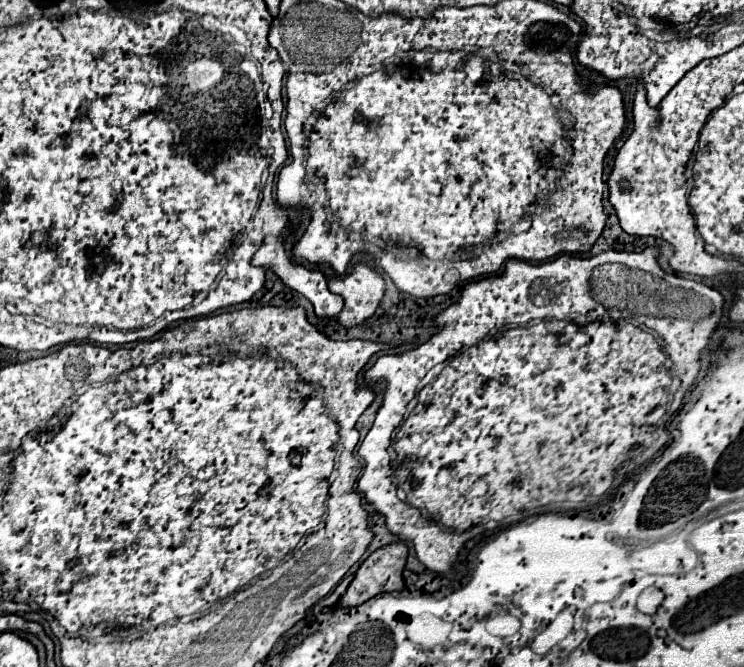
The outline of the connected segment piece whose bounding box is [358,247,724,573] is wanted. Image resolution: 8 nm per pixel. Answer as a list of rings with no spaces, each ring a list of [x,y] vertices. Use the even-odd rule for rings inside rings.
[[[648,247],[648,249],[644,249],[644,251],[640,251],[640,253],[618,253],[618,251],[604,251],[604,253],[600,253],[600,255],[594,255],[594,256],[590,256],[590,257],[585,257],[585,256],[581,256],[581,255],[569,255],[569,254],[562,254],[562,255],[560,255],[560,257],[556,257],[556,259],[554,259],[554,260],[553,260],[553,261],[548,261],[548,262],[543,262],[543,263],[540,263],[540,264],[538,264],[538,265],[535,265],[535,266],[533,266],[533,264],[530,264],[530,263],[529,263],[529,262],[525,262],[525,261],[520,261],[520,260],[516,260],[516,259],[510,259],[510,260],[508,260],[508,261],[507,261],[507,262],[506,262],[506,263],[505,263],[505,271],[504,271],[504,275],[502,275],[502,277],[496,277],[496,279],[484,279],[484,281],[478,281],[478,283],[470,283],[470,285],[466,285],[466,287],[464,287],[464,291],[462,291],[462,297],[460,297],[460,299],[458,299],[458,303],[454,303],[454,305],[450,305],[450,307],[448,307],[448,309],[446,309],[446,311],[442,311],[442,313],[440,313],[440,315],[438,315],[438,317],[436,317],[436,321],[434,321],[434,323],[436,323],[436,329],[438,329],[438,331],[436,331],[436,335],[432,335],[432,339],[430,339],[430,341],[426,341],[426,343],[424,343],[424,345],[416,345],[416,347],[414,347],[414,349],[410,349],[410,351],[406,351],[406,353],[402,353],[402,355],[384,355],[384,357],[380,357],[380,359],[378,359],[378,361],[376,361],[376,363],[374,363],[374,367],[372,367],[372,369],[368,369],[368,371],[366,371],[366,381],[368,381],[368,383],[376,383],[376,381],[386,381],[386,391],[384,391],[384,403],[382,403],[382,407],[380,407],[380,411],[378,411],[378,415],[376,415],[376,421],[374,421],[374,425],[372,425],[372,429],[370,429],[370,431],[368,431],[368,435],[366,435],[366,437],[364,437],[364,441],[362,441],[362,445],[360,445],[360,449],[358,449],[358,455],[360,455],[360,457],[362,457],[362,459],[364,459],[364,461],[366,461],[366,463],[364,463],[364,471],[362,471],[362,477],[360,477],[360,481],[358,481],[358,489],[360,489],[360,491],[362,491],[362,493],[364,493],[364,497],[366,497],[366,501],[368,501],[368,503],[370,503],[370,505],[374,505],[374,507],[376,507],[376,511],[378,511],[378,513],[382,513],[382,515],[386,515],[386,525],[388,525],[388,529],[390,529],[390,531],[392,531],[392,533],[394,533],[394,535],[396,535],[396,537],[404,537],[404,539],[406,539],[406,541],[410,541],[410,543],[412,543],[412,541],[414,541],[414,543],[412,543],[412,545],[414,545],[414,549],[416,549],[416,557],[418,557],[418,559],[420,559],[420,561],[422,561],[422,563],[424,563],[424,565],[426,565],[426,567],[428,567],[428,569],[432,569],[432,571],[436,571],[436,573],[446,573],[446,571],[450,571],[450,569],[452,569],[452,565],[454,565],[454,561],[456,561],[456,557],[458,557],[458,551],[460,551],[460,549],[462,549],[462,545],[464,545],[464,543],[466,543],[466,541],[468,541],[468,535],[466,535],[466,533],[458,533],[458,531],[466,531],[466,529],[470,529],[470,527],[472,527],[472,525],[478,525],[478,523],[486,523],[486,521],[490,521],[490,519],[492,519],[492,521],[502,521],[502,519],[506,519],[506,517],[510,517],[510,515],[516,515],[516,513],[520,513],[520,511],[524,511],[524,509],[536,509],[536,507],[544,507],[544,505],[548,505],[548,503],[556,503],[556,501],[566,501],[566,499],[568,499],[568,493],[570,493],[570,491],[572,491],[572,489],[582,489],[582,487],[586,487],[586,495],[587,495],[587,498],[588,498],[588,501],[592,501],[592,493],[594,493],[594,496],[597,496],[597,497],[601,497],[601,496],[602,496],[602,493],[604,493],[604,491],[606,491],[606,489],[610,489],[610,485],[612,485],[612,481],[614,481],[614,477],[612,477],[612,475],[614,475],[614,471],[616,471],[616,469],[618,469],[618,467],[620,467],[620,465],[618,465],[618,463],[620,463],[620,461],[622,461],[622,459],[624,459],[624,457],[626,457],[626,453],[628,453],[628,451],[629,451],[629,453],[628,453],[628,454],[627,454],[627,456],[632,456],[632,457],[633,457],[633,459],[634,459],[634,467],[635,467],[635,465],[636,465],[636,466],[641,466],[641,465],[643,465],[643,464],[645,464],[645,463],[647,463],[647,462],[648,462],[648,461],[650,461],[650,460],[651,460],[651,459],[652,459],[652,458],[653,458],[653,457],[654,457],[654,456],[655,456],[655,455],[656,455],[656,454],[657,454],[657,453],[658,453],[658,452],[659,452],[659,451],[657,451],[657,449],[656,449],[656,450],[655,450],[655,451],[654,451],[654,450],[653,450],[653,449],[649,449],[649,450],[648,450],[648,451],[647,451],[647,449],[648,449],[648,448],[650,448],[650,447],[651,447],[651,446],[652,446],[652,444],[653,444],[653,443],[654,443],[654,442],[655,442],[655,440],[657,440],[657,439],[658,439],[658,438],[662,438],[662,440],[663,440],[663,439],[665,439],[665,441],[664,441],[664,442],[661,442],[661,443],[662,443],[662,444],[661,444],[661,445],[660,445],[660,446],[659,446],[659,448],[660,448],[660,447],[661,447],[661,448],[660,448],[660,450],[661,450],[661,449],[662,449],[662,448],[663,448],[663,447],[664,447],[664,446],[665,446],[665,445],[667,445],[667,443],[668,443],[668,442],[669,442],[669,441],[668,441],[668,440],[667,440],[667,438],[665,438],[665,437],[666,437],[666,436],[665,436],[665,434],[664,434],[664,432],[668,432],[668,431],[667,431],[667,429],[666,429],[666,425],[667,425],[667,422],[668,422],[668,421],[669,421],[669,419],[671,419],[671,417],[672,417],[672,416],[673,416],[673,415],[674,415],[674,414],[676,414],[676,413],[677,413],[677,412],[678,412],[678,411],[679,411],[679,410],[680,410],[680,409],[681,409],[681,408],[682,408],[682,405],[683,405],[683,399],[682,399],[682,398],[684,398],[684,396],[685,396],[685,394],[686,394],[686,393],[687,393],[687,392],[688,392],[688,391],[690,391],[690,390],[692,390],[692,388],[693,388],[693,387],[694,387],[694,383],[696,383],[696,375],[698,375],[698,371],[700,371],[700,363],[698,363],[698,361],[700,361],[700,353],[702,353],[702,351],[704,351],[704,349],[706,349],[706,347],[708,347],[708,343],[710,343],[710,335],[712,335],[712,333],[714,333],[714,330],[716,330],[716,328],[717,328],[717,326],[714,326],[714,325],[713,325],[713,323],[714,323],[714,321],[716,321],[716,323],[718,323],[718,324],[719,324],[719,322],[720,322],[720,320],[721,320],[721,318],[722,318],[722,315],[723,315],[723,301],[724,301],[724,299],[722,299],[722,295],[721,295],[721,294],[720,294],[720,293],[719,293],[719,292],[717,292],[717,291],[716,291],[716,290],[714,290],[714,289],[711,289],[711,288],[710,288],[710,287],[708,287],[708,286],[706,286],[706,285],[704,285],[704,284],[703,284],[703,283],[702,283],[702,282],[696,282],[696,281],[694,281],[694,280],[690,280],[690,279],[685,279],[685,278],[681,278],[681,277],[678,277],[678,276],[676,276],[676,275],[668,275],[668,277],[670,277],[670,281],[666,281],[666,285],[668,285],[668,287],[666,287],[666,289],[662,289],[662,277],[664,277],[664,271],[662,271],[662,269],[660,269],[660,265],[658,265],[658,261],[656,261],[656,257],[652,257],[652,255],[644,255],[644,253],[648,253],[648,251],[652,251],[652,253],[654,253],[654,255],[656,255],[656,257],[658,257],[658,249],[654,249],[654,247]],[[582,281],[586,281],[586,283],[590,283],[590,293],[592,293],[592,301],[570,301],[570,293],[572,293],[572,283],[574,283],[574,289],[582,289],[582,285],[586,285],[586,283],[582,283]],[[598,305],[601,305],[601,306],[603,306],[603,308],[605,308],[605,311],[606,311],[606,313],[605,313],[605,314],[604,314],[604,316],[603,316],[603,317],[602,317],[602,319],[598,319]],[[418,383],[420,383],[420,384],[423,384],[423,387],[421,387],[421,390],[420,390],[420,391],[419,391],[419,392],[418,392],[418,394],[417,394],[417,400],[418,400],[418,405],[416,405],[416,407],[414,407],[414,411],[412,411],[412,413],[410,413],[410,417],[408,417],[408,419],[406,419],[406,423],[404,423],[404,425],[402,425],[402,423],[403,423],[403,421],[405,421],[405,419],[404,419],[404,416],[405,416],[405,414],[406,414],[406,411],[407,411],[407,406],[408,406],[408,403],[410,403],[410,402],[412,402],[412,399],[414,399],[414,397],[416,397],[416,391],[418,391]],[[397,430],[398,430],[398,435],[396,435],[396,440],[395,440],[395,441],[394,441],[394,440],[392,440],[392,433],[394,433],[394,432],[395,432],[395,431],[397,431]],[[650,433],[654,433],[654,434],[653,434],[653,435],[654,435],[654,440],[653,440],[653,442],[652,442],[652,443],[651,443],[651,444],[647,444],[647,439],[648,439],[648,437],[650,437]],[[418,509],[420,509],[420,511],[428,511],[428,513],[430,513],[430,515],[432,515],[432,517],[434,517],[434,519],[436,519],[436,521],[440,521],[440,523],[442,523],[442,527],[446,527],[446,529],[454,529],[454,531],[446,531],[446,529],[442,529],[442,527],[438,527],[438,525],[436,525],[436,523],[434,523],[434,521],[428,521],[428,519],[424,519],[424,517],[422,517],[422,513],[420,513],[420,511],[418,511]]]

